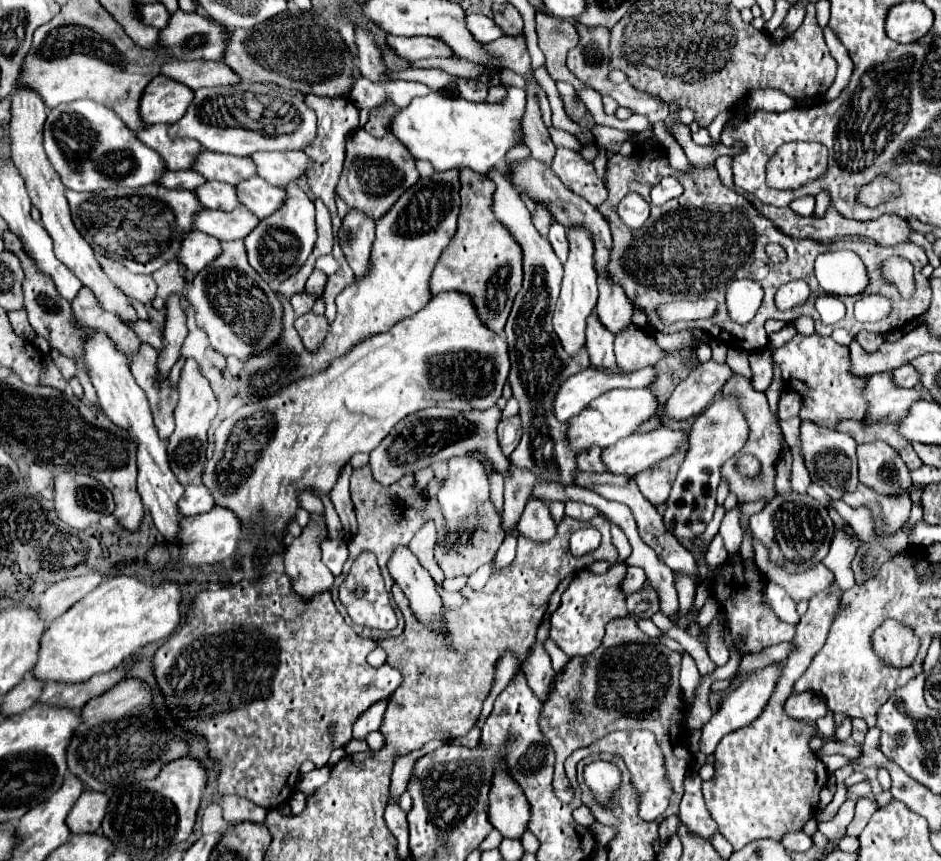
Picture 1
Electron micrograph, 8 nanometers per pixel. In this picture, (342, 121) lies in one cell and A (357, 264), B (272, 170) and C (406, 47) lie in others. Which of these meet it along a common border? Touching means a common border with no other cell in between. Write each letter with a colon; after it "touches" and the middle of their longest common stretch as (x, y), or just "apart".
A: touches (339, 227)
B: touches (309, 160)
C: apart

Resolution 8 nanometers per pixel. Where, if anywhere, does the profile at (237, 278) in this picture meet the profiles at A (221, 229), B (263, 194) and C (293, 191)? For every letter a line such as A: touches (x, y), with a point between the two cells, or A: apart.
A: touches (231, 240)
B: apart
C: touches (255, 269)

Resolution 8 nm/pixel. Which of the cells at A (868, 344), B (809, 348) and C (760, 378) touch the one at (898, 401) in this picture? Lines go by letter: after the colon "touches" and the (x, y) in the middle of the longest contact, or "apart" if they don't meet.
A: apart
B: touches (864, 397)
C: apart

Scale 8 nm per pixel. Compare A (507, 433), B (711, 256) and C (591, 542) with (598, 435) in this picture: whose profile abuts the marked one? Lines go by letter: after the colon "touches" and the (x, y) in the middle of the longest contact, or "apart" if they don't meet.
A: apart
B: apart
C: apart

